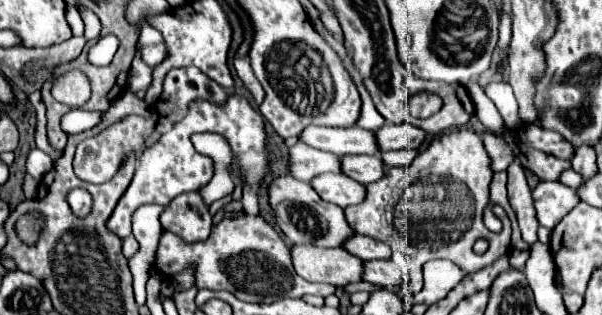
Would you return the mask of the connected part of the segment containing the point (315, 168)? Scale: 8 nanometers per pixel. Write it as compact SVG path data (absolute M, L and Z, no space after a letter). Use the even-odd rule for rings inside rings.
M297 142L289 148L289 174L297 180L311 182L315 176L323 172L341 172L339 170L339 156L333 156L323 150L315 150L307 144Z

